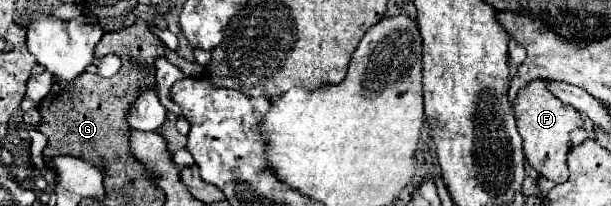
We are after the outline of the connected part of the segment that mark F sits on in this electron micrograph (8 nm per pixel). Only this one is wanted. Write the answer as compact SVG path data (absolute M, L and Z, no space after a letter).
M533 80L525 88L519 90L515 104L513 104L513 112L515 112L519 134L523 136L525 158L531 164L531 168L555 184L565 182L569 176L567 164L565 164L565 154L569 150L571 130L581 126L579 112L575 108L563 104L559 98L551 96L551 92L547 92L547 84L543 80Z

